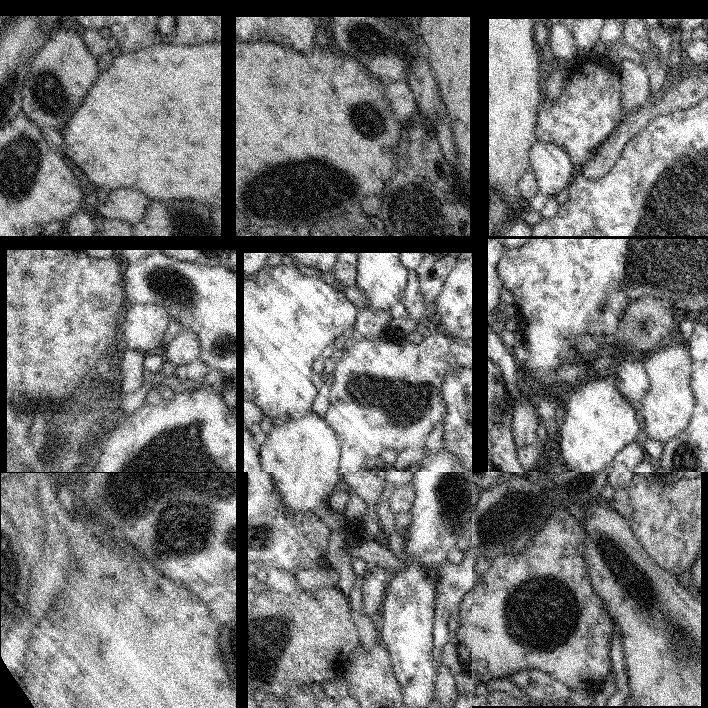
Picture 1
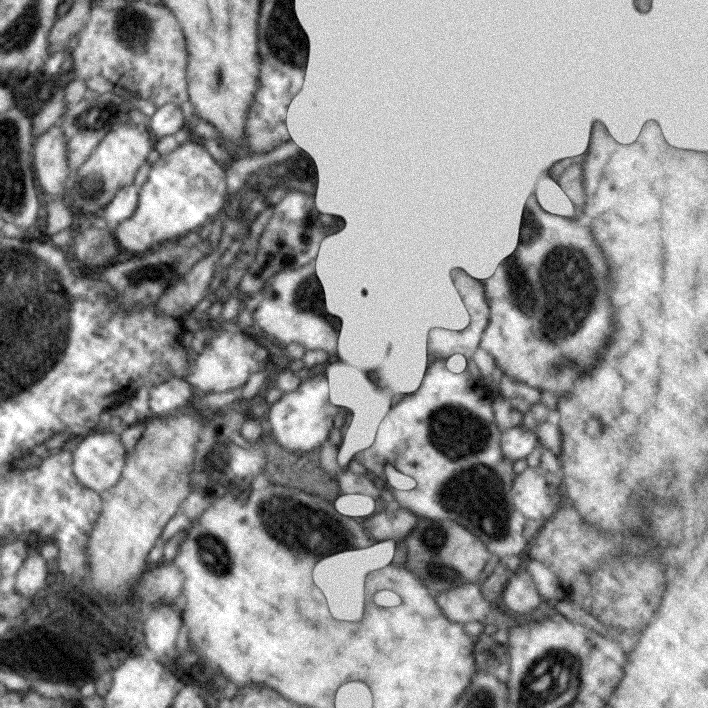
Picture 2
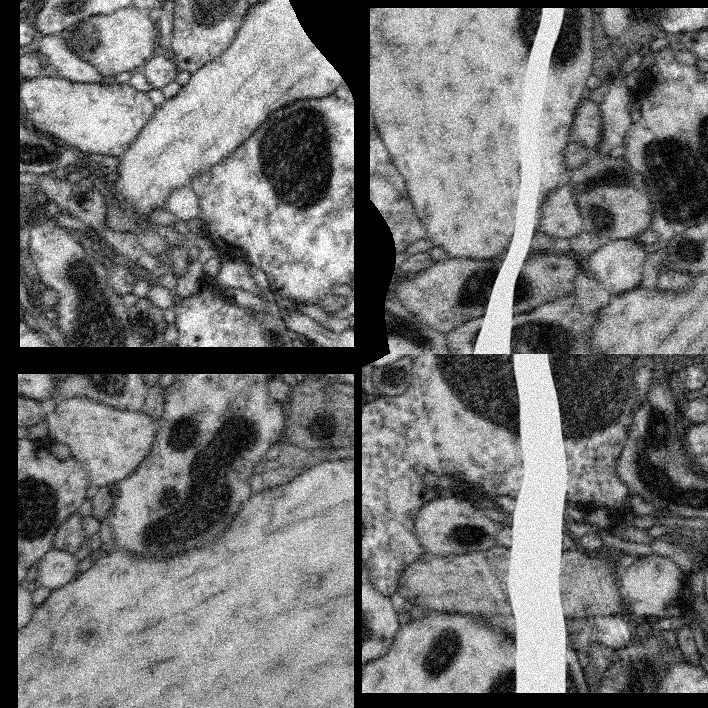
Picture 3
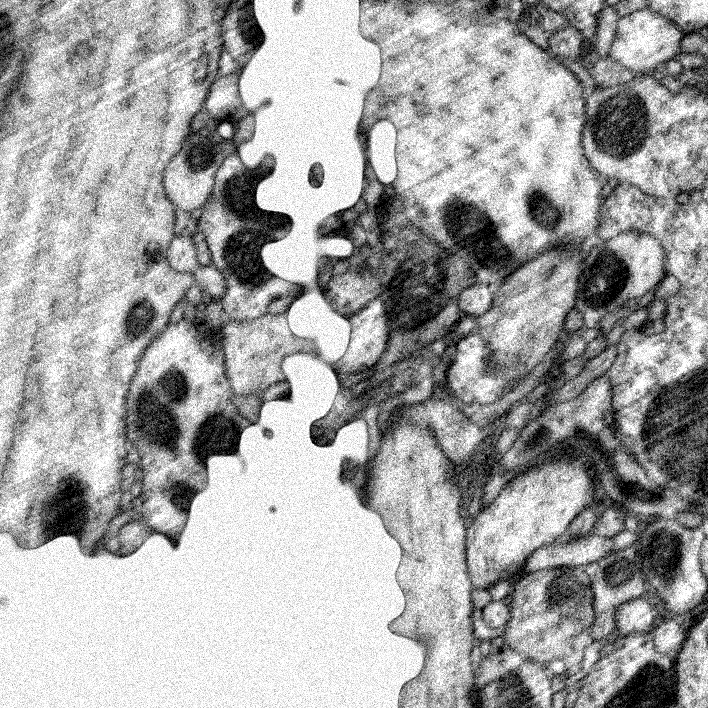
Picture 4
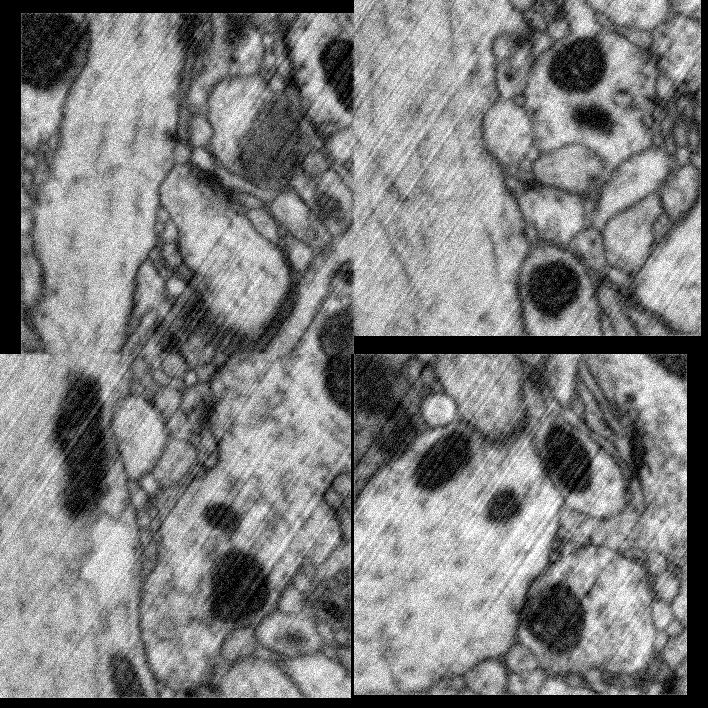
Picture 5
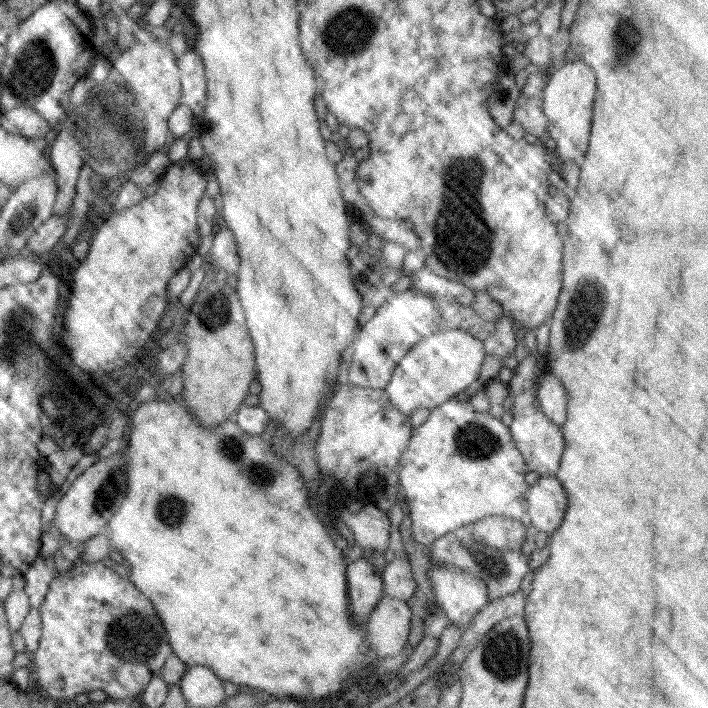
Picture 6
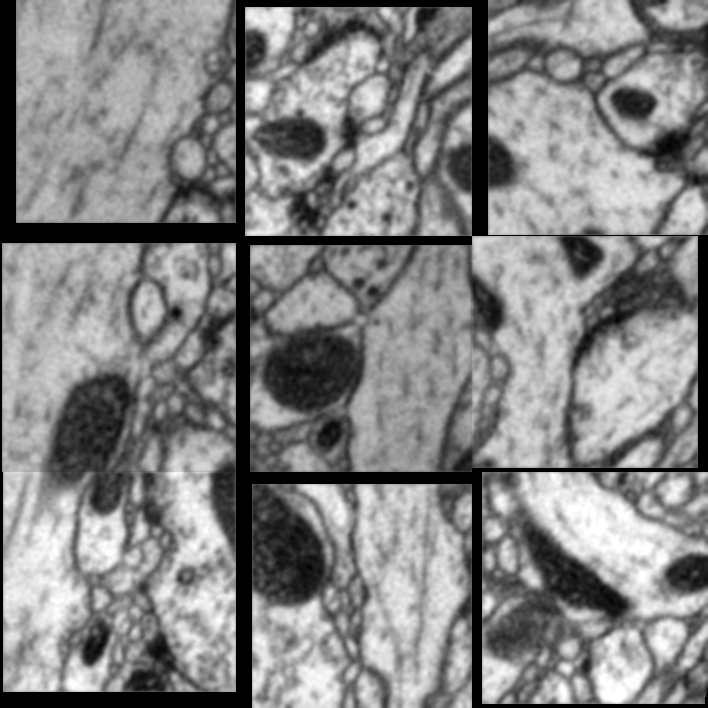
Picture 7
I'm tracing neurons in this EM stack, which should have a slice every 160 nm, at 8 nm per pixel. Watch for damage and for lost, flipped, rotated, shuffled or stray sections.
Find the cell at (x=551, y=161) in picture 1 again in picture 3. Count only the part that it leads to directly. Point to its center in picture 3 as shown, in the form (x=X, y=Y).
(x=445, y=526)

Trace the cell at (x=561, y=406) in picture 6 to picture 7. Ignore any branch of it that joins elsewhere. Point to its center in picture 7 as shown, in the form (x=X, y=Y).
(x=148, y=310)

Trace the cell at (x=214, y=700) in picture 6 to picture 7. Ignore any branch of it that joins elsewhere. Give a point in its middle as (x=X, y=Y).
(x=564, y=65)

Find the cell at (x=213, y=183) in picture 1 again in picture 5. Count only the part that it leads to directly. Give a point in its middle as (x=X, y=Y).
(x=430, y=574)

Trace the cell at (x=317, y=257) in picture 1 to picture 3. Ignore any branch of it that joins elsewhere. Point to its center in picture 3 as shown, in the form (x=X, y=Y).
(x=615, y=111)

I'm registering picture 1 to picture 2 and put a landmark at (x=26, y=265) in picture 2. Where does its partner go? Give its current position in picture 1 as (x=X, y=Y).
(x=701, y=284)

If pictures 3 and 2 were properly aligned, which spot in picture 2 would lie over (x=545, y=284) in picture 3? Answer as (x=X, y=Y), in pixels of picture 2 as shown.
(x=499, y=656)

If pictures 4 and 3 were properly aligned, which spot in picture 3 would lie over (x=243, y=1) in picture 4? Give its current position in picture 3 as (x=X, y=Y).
(x=532, y=317)

